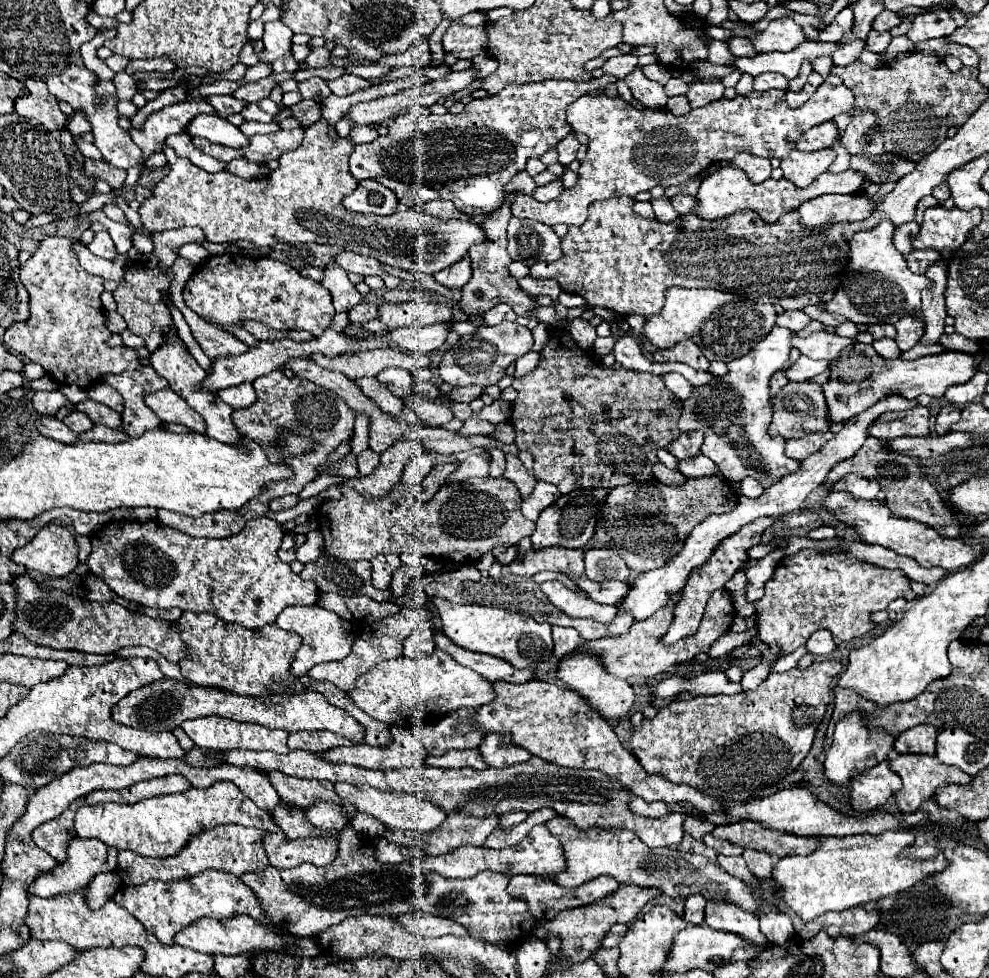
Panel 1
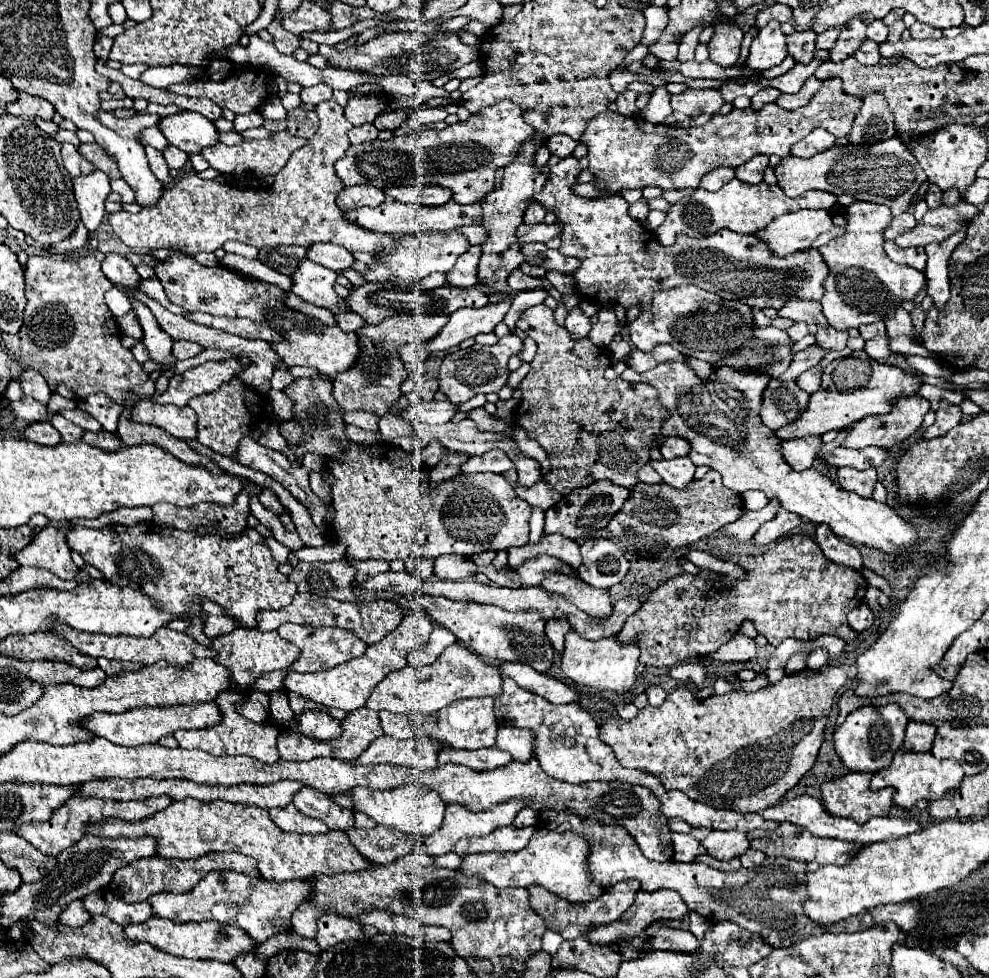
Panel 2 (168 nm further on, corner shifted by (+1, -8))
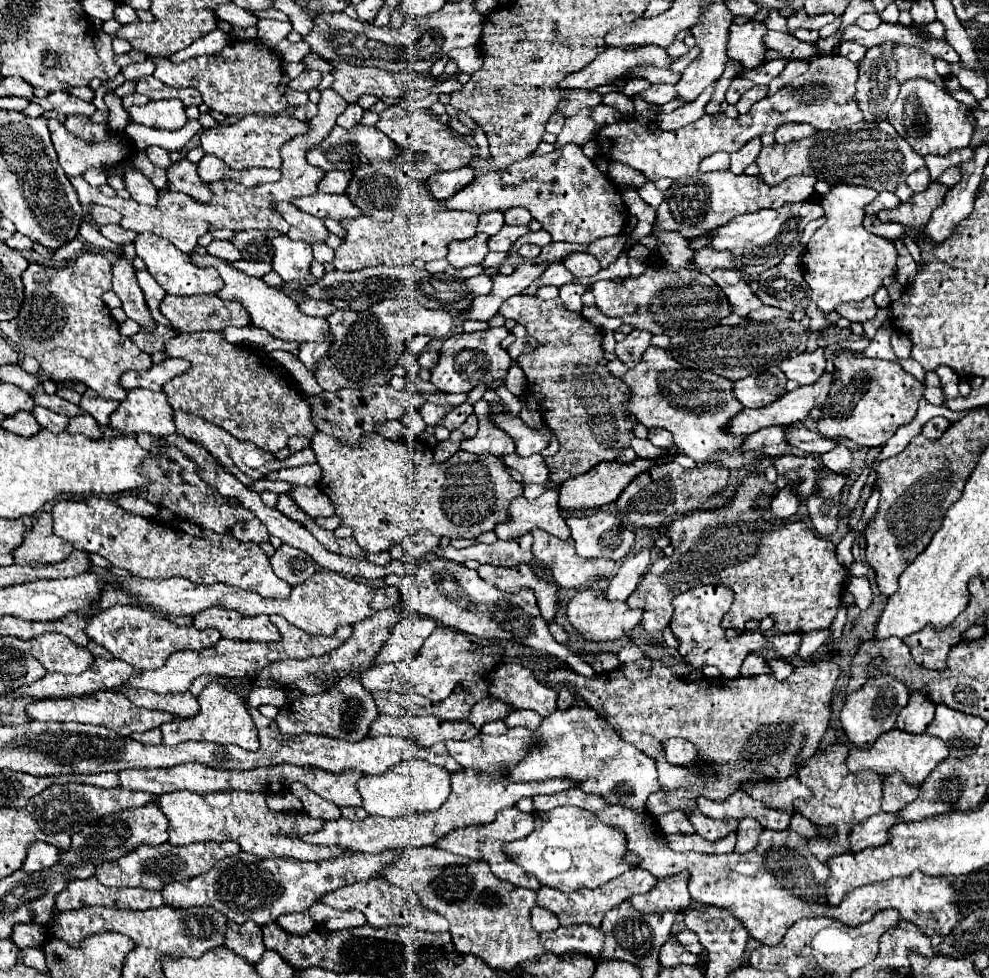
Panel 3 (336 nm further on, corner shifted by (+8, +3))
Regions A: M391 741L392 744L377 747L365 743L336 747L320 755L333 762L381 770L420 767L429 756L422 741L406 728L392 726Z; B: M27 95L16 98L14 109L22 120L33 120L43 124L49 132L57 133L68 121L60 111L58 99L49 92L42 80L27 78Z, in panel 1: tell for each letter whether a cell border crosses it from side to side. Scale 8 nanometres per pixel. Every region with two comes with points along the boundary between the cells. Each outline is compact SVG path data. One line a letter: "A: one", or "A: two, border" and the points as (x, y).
A: one
B: one

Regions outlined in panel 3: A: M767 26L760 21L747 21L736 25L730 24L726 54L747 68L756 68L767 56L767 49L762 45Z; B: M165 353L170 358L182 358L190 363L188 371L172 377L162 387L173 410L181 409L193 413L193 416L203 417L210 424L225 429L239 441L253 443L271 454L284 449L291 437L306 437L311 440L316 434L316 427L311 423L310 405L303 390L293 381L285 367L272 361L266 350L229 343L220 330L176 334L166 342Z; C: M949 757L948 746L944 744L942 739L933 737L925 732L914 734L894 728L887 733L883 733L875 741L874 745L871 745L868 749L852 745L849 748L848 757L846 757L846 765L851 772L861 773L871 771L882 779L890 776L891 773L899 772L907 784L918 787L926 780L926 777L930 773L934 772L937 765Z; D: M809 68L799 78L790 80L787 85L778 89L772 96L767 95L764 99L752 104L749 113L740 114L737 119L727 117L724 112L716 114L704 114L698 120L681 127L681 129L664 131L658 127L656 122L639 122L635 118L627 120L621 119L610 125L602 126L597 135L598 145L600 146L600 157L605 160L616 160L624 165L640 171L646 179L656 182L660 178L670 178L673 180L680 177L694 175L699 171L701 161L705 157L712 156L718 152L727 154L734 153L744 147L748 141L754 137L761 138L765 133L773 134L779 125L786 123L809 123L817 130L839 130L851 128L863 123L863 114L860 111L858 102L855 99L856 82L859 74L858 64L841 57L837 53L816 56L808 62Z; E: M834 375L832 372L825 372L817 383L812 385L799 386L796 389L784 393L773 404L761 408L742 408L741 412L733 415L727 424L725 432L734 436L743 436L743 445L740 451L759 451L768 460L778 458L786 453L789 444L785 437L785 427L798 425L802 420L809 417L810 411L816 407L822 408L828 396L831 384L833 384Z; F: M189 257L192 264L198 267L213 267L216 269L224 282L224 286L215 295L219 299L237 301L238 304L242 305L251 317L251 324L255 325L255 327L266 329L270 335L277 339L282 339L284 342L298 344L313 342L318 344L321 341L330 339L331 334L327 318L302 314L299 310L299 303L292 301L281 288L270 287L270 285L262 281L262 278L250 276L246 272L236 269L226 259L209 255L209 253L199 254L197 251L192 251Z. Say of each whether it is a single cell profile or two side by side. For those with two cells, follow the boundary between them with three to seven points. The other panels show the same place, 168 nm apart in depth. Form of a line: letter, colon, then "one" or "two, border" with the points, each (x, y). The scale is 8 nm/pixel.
A: one
B: one
C: one
D: one
E: two, border (784, 427), (780, 425), (766, 426), (744, 437)
F: one

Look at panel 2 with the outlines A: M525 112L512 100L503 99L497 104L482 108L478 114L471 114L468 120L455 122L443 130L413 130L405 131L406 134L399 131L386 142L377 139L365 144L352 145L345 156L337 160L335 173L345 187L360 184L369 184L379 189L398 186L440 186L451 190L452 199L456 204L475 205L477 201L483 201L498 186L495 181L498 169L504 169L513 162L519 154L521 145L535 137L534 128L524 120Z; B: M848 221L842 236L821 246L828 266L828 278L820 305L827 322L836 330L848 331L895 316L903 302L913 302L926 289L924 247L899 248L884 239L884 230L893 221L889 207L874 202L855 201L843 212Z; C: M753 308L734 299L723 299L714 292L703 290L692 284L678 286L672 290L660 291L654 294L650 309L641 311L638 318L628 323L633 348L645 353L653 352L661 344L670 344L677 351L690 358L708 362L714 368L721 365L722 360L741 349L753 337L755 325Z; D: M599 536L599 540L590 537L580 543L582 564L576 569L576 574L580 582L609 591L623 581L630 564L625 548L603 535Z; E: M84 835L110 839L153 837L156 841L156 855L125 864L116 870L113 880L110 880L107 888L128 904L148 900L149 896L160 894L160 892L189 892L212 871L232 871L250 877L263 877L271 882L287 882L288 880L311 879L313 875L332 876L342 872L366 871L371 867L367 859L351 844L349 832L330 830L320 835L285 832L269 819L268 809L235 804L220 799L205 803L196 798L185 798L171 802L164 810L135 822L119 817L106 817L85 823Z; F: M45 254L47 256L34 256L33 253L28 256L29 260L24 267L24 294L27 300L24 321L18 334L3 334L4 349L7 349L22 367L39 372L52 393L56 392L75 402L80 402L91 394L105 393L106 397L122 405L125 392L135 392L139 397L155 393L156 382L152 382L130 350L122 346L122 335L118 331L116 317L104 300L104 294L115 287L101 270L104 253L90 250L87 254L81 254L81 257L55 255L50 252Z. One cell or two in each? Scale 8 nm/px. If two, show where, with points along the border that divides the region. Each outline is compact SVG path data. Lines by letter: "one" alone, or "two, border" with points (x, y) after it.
A: one
B: two, border (886, 241), (883, 244), (884, 251), (894, 261), (923, 271)
C: one
D: one
E: two, border (156, 855), (189, 859), (208, 851), (236, 851), (256, 861), (260, 876)
F: one

